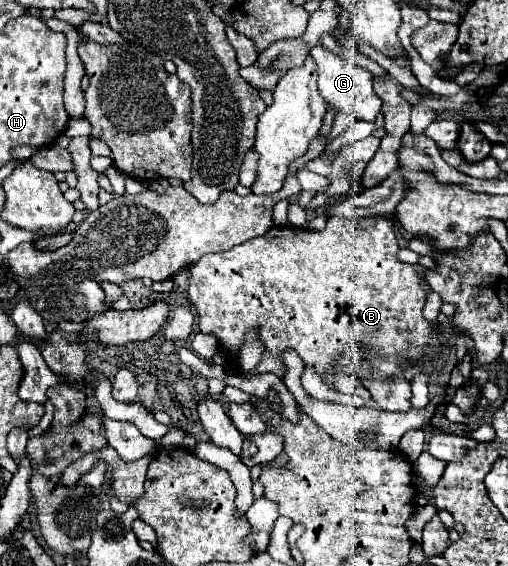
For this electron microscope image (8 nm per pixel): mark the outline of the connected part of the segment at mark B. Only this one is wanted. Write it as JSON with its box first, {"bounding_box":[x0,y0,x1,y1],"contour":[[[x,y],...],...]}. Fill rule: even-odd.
{"bounding_box":[187,218,439,382],"contour":[[[329,218],[327,220],[327,226],[325,230],[321,232],[315,232],[315,230],[303,230],[303,228],[293,228],[293,226],[273,226],[271,230],[267,230],[263,236],[257,236],[253,240],[247,240],[239,246],[233,246],[229,252],[221,252],[221,254],[207,254],[205,258],[201,258],[199,262],[195,262],[191,266],[191,282],[189,282],[189,288],[187,288],[187,296],[191,300],[191,304],[195,304],[197,308],[197,324],[199,324],[199,330],[201,332],[213,332],[219,340],[219,346],[221,350],[231,356],[231,352],[235,352],[239,346],[241,346],[241,340],[243,340],[243,334],[249,330],[249,328],[255,328],[261,336],[261,342],[265,344],[267,352],[265,352],[265,358],[261,360],[261,364],[257,366],[257,374],[261,372],[273,372],[277,376],[281,376],[285,372],[285,368],[281,366],[281,362],[277,362],[277,354],[285,348],[295,348],[295,352],[303,358],[305,366],[313,366],[321,378],[327,382],[327,372],[333,370],[343,370],[347,374],[355,374],[353,370],[359,366],[359,378],[387,378],[391,376],[397,366],[401,366],[407,358],[411,362],[417,362],[417,360],[425,360],[425,358],[437,358],[439,354],[439,338],[435,338],[435,332],[431,328],[431,322],[425,320],[423,316],[423,304],[425,304],[425,290],[421,288],[421,282],[419,282],[419,274],[415,272],[415,268],[411,264],[403,264],[399,258],[397,258],[397,250],[399,250],[399,244],[397,244],[397,238],[395,238],[395,232],[393,232],[393,222],[389,218],[359,218],[359,220],[353,220],[353,218]]]}

